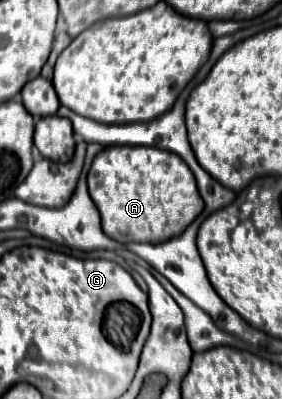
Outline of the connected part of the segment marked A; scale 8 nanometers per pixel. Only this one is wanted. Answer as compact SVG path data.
M106 146L90 166L88 190L102 216L102 230L122 244L164 242L172 236L178 236L186 226L194 222L194 218L204 208L204 202L196 188L194 174L188 170L186 162L168 150L148 146Z

